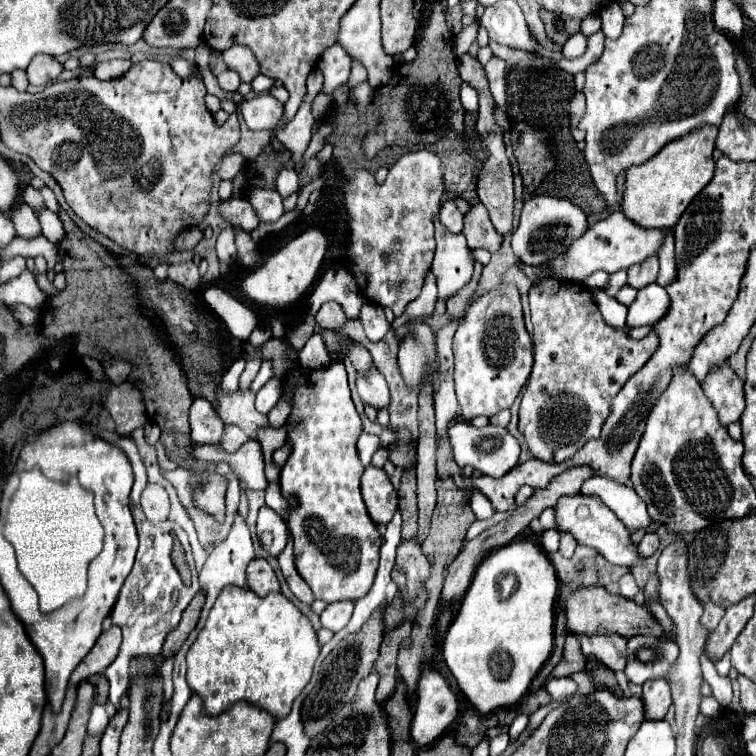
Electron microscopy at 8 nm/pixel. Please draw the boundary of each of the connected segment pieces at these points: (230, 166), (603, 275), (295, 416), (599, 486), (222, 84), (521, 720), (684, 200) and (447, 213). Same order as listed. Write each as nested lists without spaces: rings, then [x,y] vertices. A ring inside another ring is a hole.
[[[227,154],[227,156],[223,156],[223,162],[221,162],[219,170],[217,170],[219,178],[221,180],[231,180],[242,169],[245,162],[246,159],[241,154]]]
[[[597,271],[585,279],[584,285],[588,288],[605,289],[608,283],[609,274],[604,271]]]
[[[333,360],[317,370],[293,366],[283,380],[283,396],[291,400],[291,416],[285,424],[291,454],[281,468],[279,486],[283,498],[297,498],[297,506],[293,506],[287,516],[287,526],[295,542],[295,568],[309,584],[317,600],[327,604],[339,600],[357,600],[365,596],[373,584],[373,576],[379,564],[381,536],[367,514],[359,490],[359,480],[365,468],[357,456],[357,440],[363,434],[363,424],[351,400],[343,360]]]
[[[593,476],[585,482],[585,488],[581,488],[581,492],[597,494],[603,500],[603,504],[609,506],[629,530],[645,528],[651,522],[645,502],[637,496],[637,492],[625,484],[619,484],[613,478]]]
[[[223,70],[221,74],[217,74],[217,82],[219,82],[219,88],[227,90],[227,92],[235,92],[237,86],[241,84],[237,72],[233,72],[233,70]]]
[[[517,714],[517,718],[515,718],[515,720],[511,722],[511,726],[509,726],[509,736],[515,740],[515,738],[525,730],[527,722],[529,722],[527,714]]]
[[[703,124],[701,128],[665,144],[645,164],[629,168],[625,176],[623,212],[631,216],[633,222],[643,224],[643,228],[673,228],[681,212],[685,212],[689,202],[711,182],[715,174],[715,138],[717,126]]]
[[[447,200],[443,206],[441,206],[441,212],[439,212],[439,220],[441,224],[453,232],[453,234],[459,234],[463,230],[463,214],[455,208],[455,204],[451,200]]]

